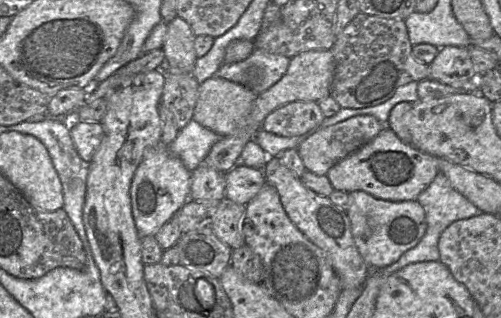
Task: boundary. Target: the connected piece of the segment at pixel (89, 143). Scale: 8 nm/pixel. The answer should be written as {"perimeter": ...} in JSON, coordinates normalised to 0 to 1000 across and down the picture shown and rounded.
{"perimeter":[[[152,377],[140,390],[140,425],[158,491],[180,513],[196,472],[208,409],[200,384]]]}

